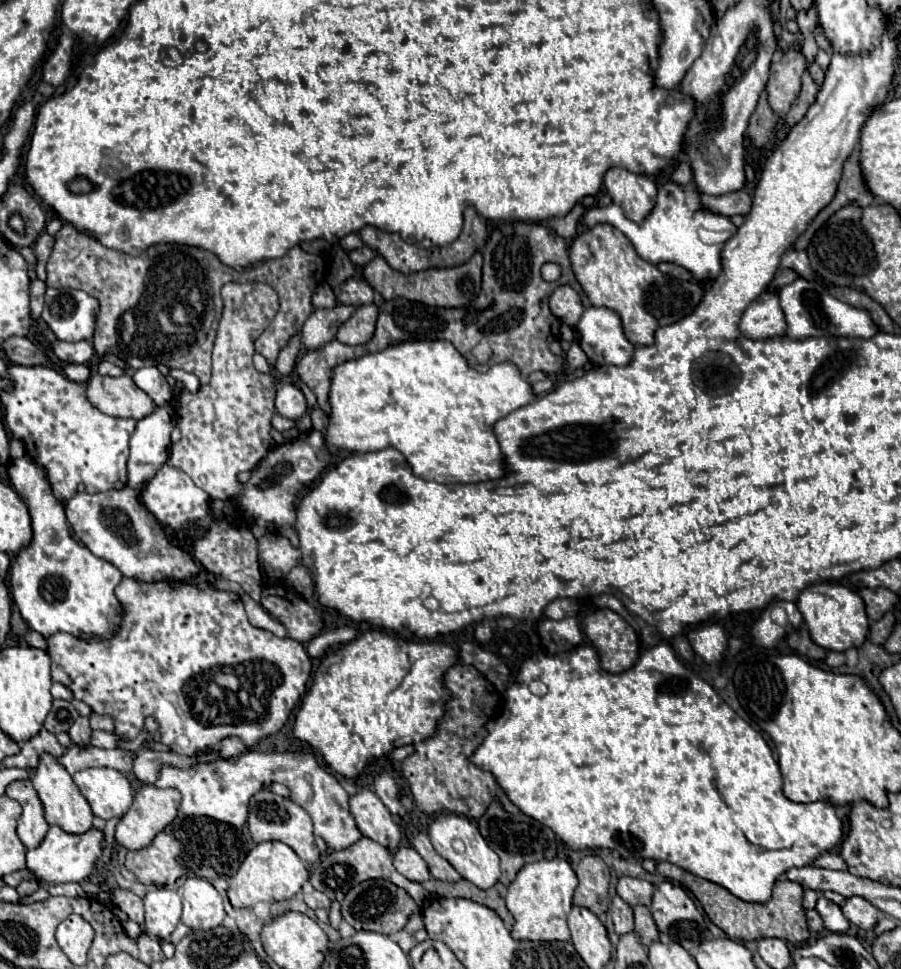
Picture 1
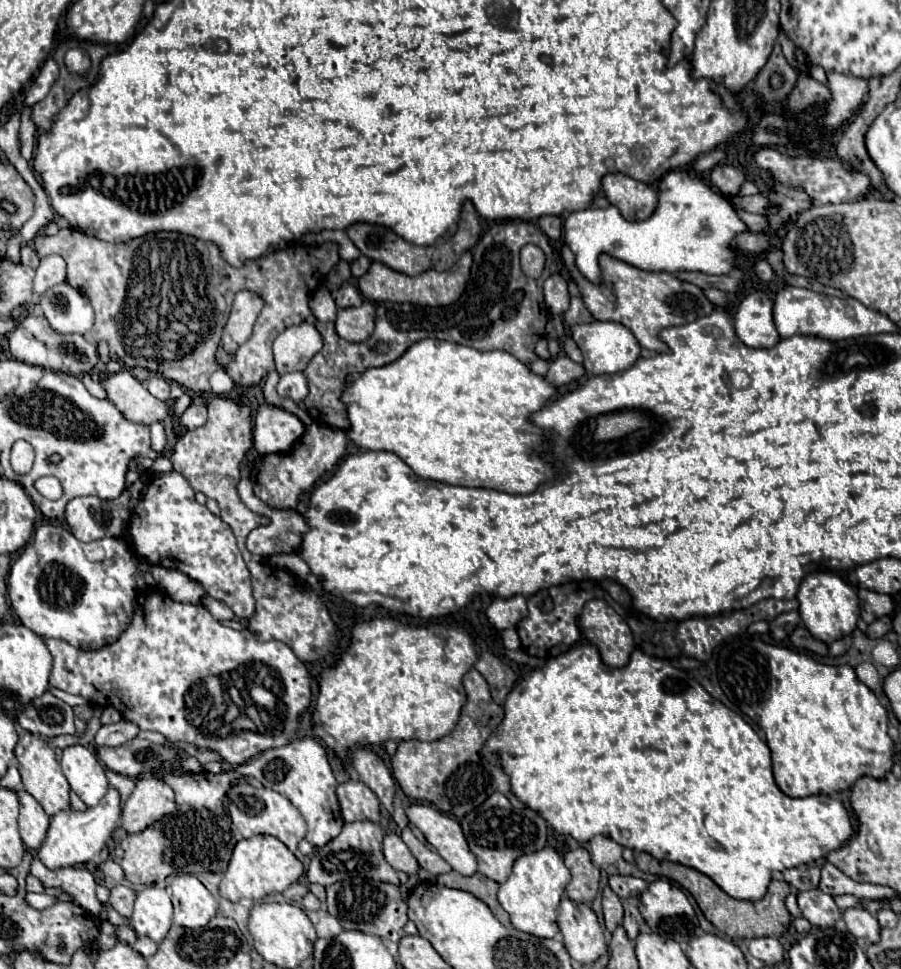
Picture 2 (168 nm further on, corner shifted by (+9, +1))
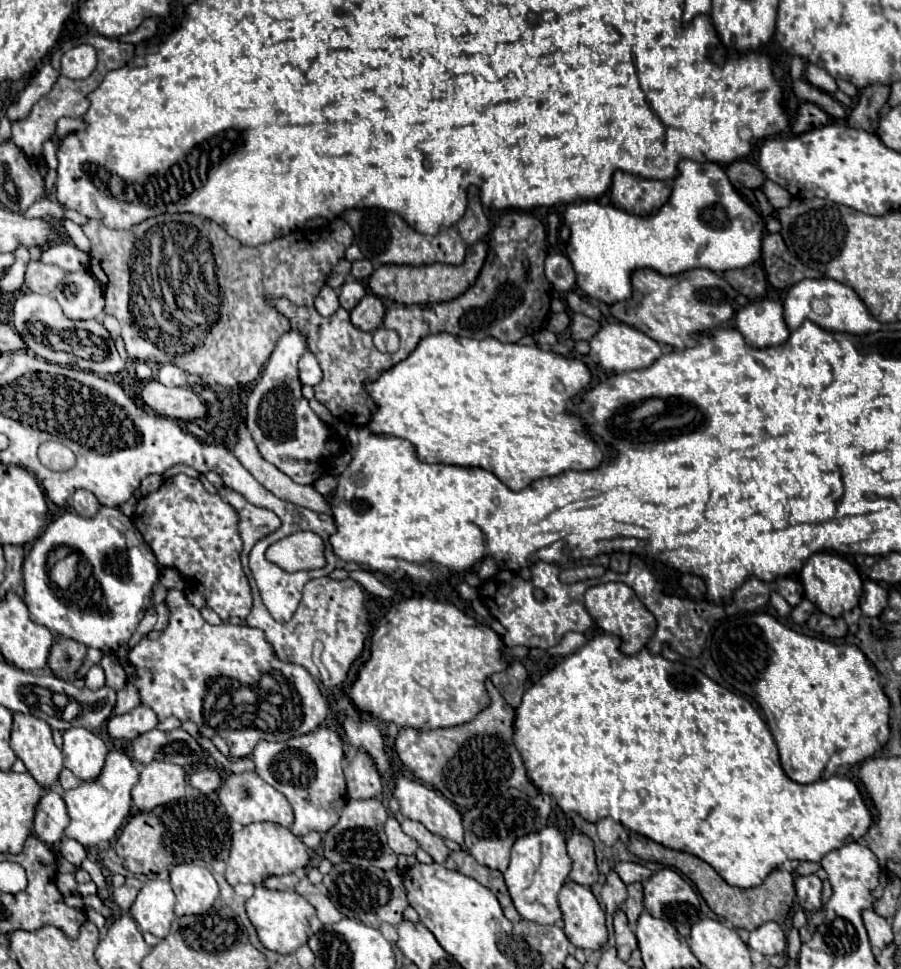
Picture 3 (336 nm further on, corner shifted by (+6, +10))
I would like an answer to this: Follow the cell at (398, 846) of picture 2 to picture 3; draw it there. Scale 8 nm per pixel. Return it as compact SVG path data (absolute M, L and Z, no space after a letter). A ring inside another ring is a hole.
M388 818L386 824L384 824L384 830L386 830L386 836L388 836L388 846L396 852L396 854L414 854L416 848L418 848L418 842L410 836L406 836L398 824L396 818Z

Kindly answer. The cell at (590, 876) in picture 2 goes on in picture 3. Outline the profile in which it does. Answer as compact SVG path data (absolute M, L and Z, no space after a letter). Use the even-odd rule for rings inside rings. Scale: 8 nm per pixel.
M572 834L568 838L568 856L572 858L570 880L582 886L592 886L598 880L592 840L586 834Z

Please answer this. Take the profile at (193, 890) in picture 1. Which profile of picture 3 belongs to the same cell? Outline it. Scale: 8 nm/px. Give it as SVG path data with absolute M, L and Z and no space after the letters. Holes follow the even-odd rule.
M196 864L172 866L170 886L176 894L176 916L204 914L218 898L218 884L212 872Z

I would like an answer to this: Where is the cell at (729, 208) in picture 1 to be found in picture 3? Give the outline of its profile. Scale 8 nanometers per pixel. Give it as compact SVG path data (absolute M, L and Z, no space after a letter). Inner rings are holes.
M768 180L768 182L764 184L762 192L766 194L766 198L770 200L770 204L772 204L774 208L784 208L784 206L788 206L790 200L792 200L792 196L790 196L782 186L776 186L776 182L772 182L772 180Z

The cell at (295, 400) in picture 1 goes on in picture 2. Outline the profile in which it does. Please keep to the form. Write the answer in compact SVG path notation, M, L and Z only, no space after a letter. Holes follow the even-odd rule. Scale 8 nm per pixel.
M301 371L297 373L287 373L279 379L279 385L277 385L277 393L279 397L289 397L293 399L295 403L303 401L307 397L307 379Z

